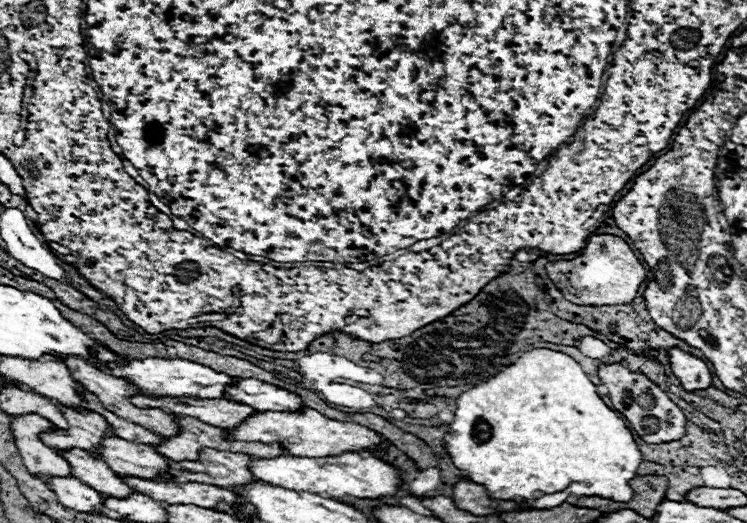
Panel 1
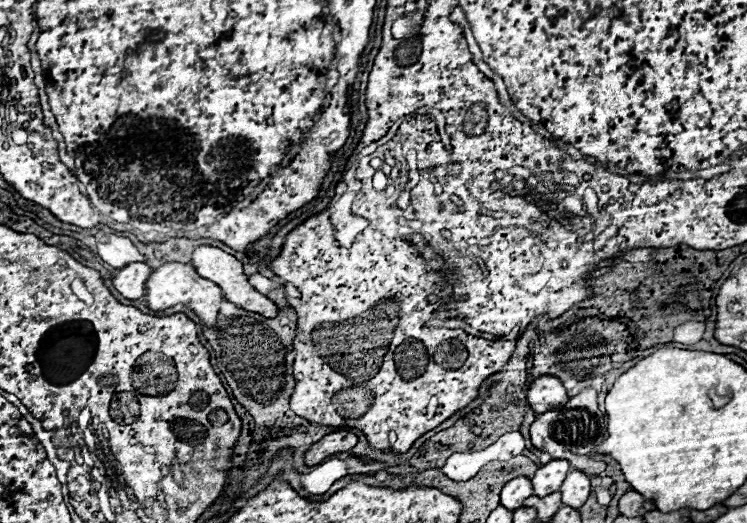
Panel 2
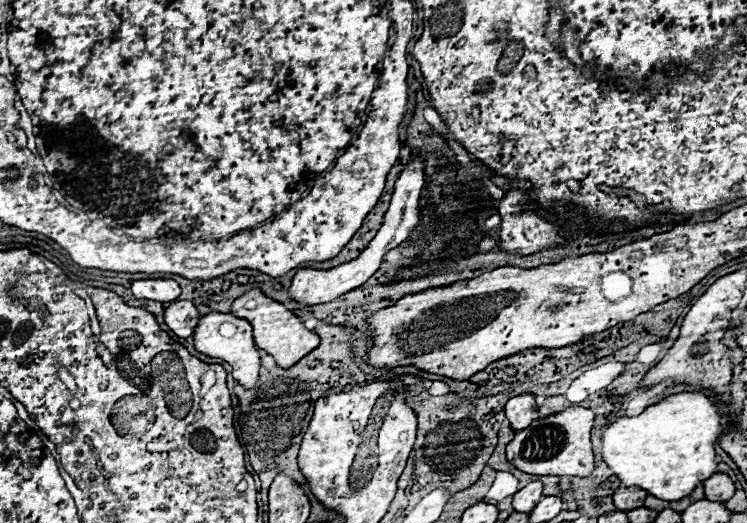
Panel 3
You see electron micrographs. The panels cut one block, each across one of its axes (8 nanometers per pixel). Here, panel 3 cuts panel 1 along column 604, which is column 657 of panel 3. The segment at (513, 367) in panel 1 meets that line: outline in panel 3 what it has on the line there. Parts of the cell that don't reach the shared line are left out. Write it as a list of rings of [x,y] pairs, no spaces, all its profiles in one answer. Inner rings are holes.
[[[700,392],[672,394],[664,402],[646,408],[636,418],[618,418],[614,424],[610,424],[602,436],[602,458],[624,486],[640,486],[660,500],[678,500],[688,496],[696,484],[716,474],[714,446],[718,436],[724,432],[720,422],[722,414],[708,396]]]

